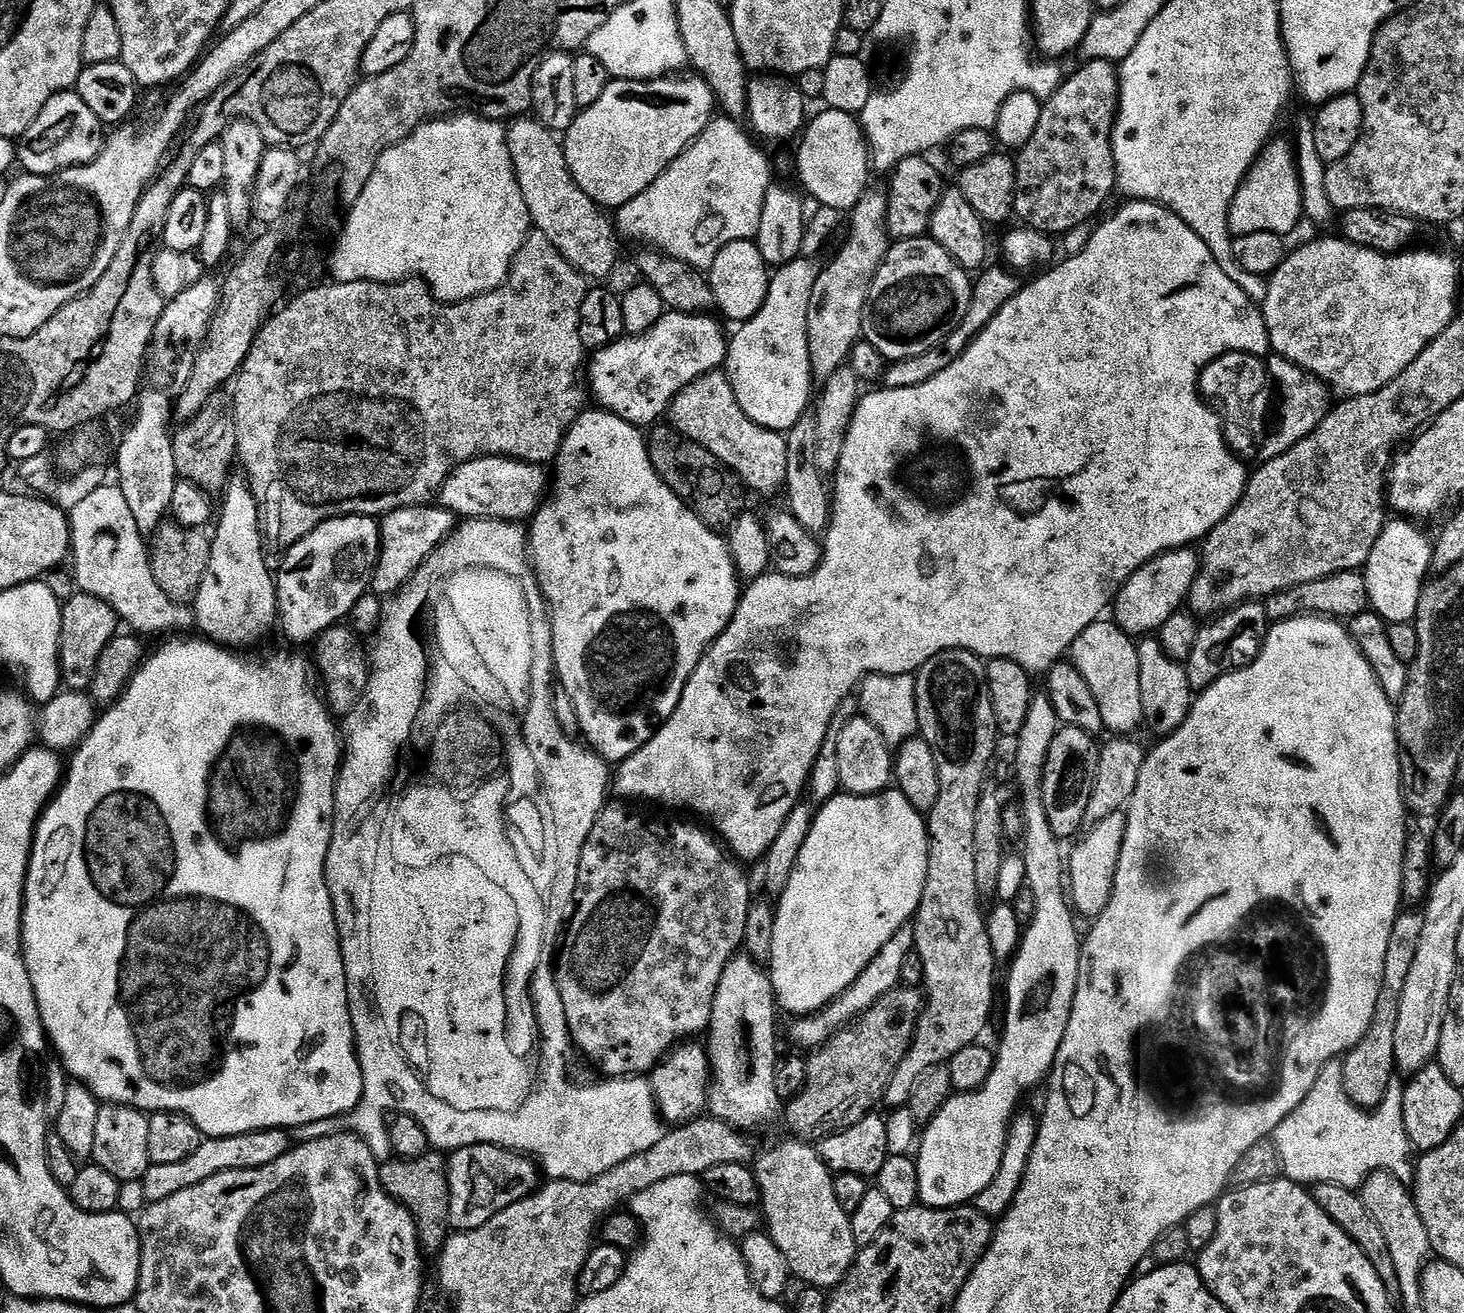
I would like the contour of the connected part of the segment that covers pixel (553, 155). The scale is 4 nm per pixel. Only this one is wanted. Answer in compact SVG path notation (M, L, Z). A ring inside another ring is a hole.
M513 119L507 137L512 168L526 202L529 221L535 231L543 234L584 277L596 282L607 281L604 279L616 264L613 221L609 217L608 221L600 205L594 203L574 182L561 141L538 119L528 119Z

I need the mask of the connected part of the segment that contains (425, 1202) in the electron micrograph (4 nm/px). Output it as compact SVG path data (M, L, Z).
M429 1150L418 1159L392 1158L392 1161L381 1165L380 1181L388 1195L411 1210L417 1222L421 1247L429 1257L437 1257L450 1235L447 1157L441 1151Z

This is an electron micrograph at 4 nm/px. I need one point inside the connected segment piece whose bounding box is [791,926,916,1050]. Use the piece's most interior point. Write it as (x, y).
(884, 973)

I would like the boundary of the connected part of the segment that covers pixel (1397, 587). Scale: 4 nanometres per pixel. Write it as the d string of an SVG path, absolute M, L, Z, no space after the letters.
M1387 521L1373 541L1371 554L1364 562L1362 575L1368 594L1369 607L1376 612L1385 623L1411 623L1420 607L1420 595L1431 569L1433 543L1422 534L1411 521Z

